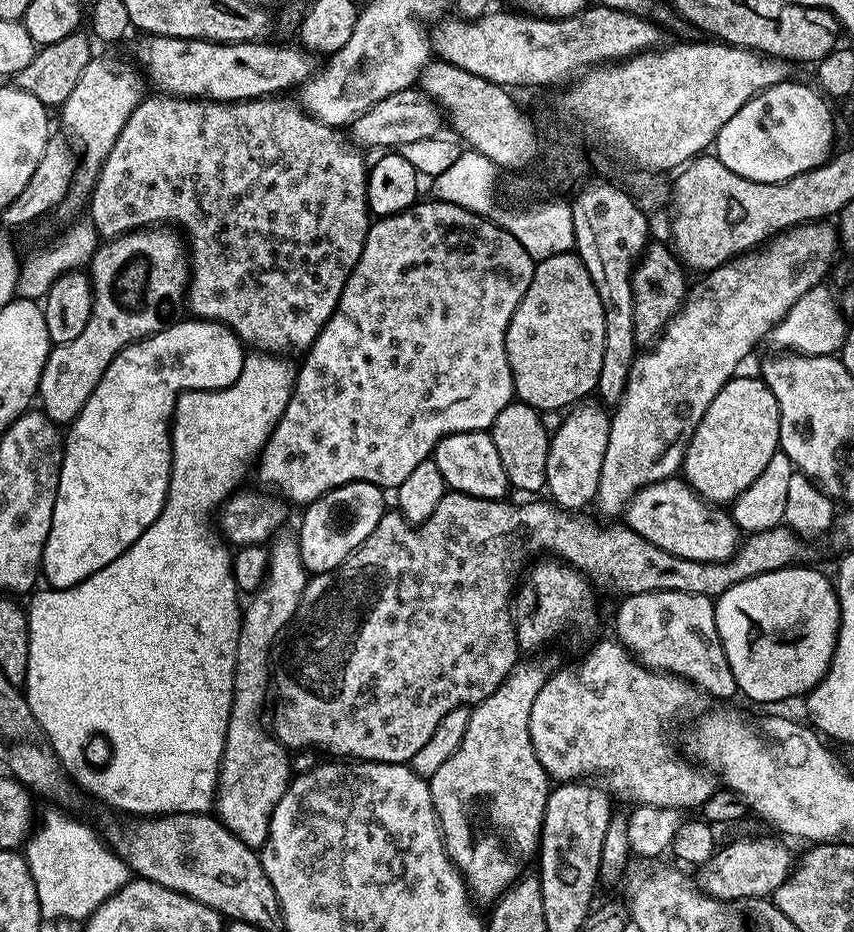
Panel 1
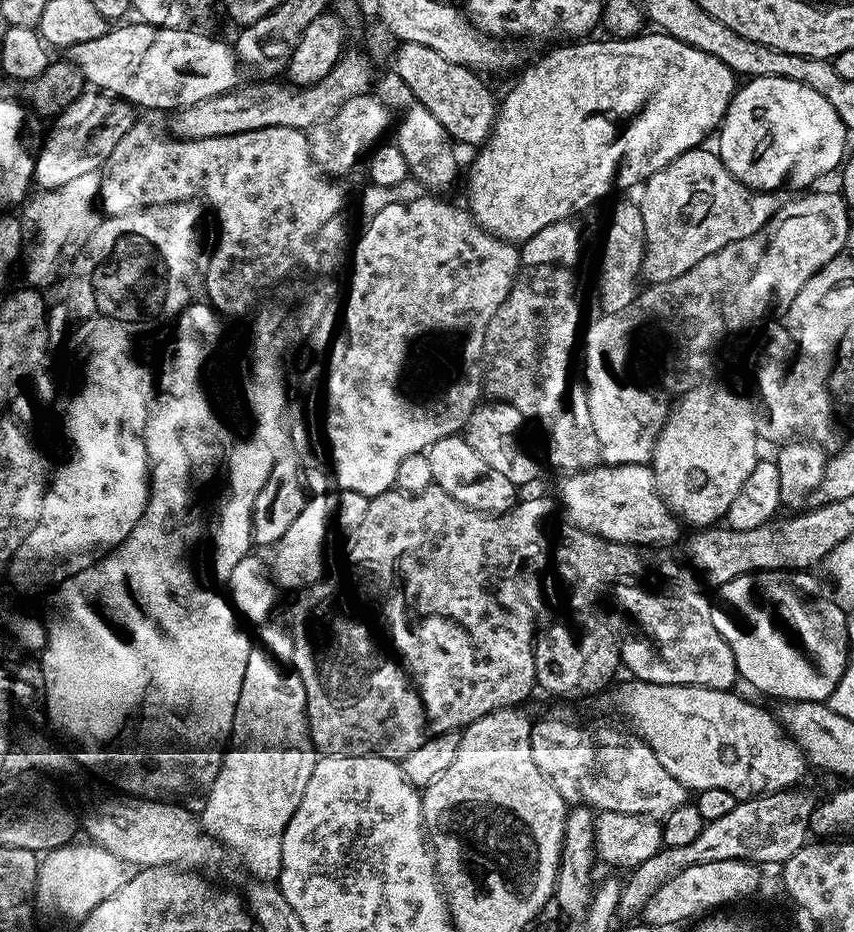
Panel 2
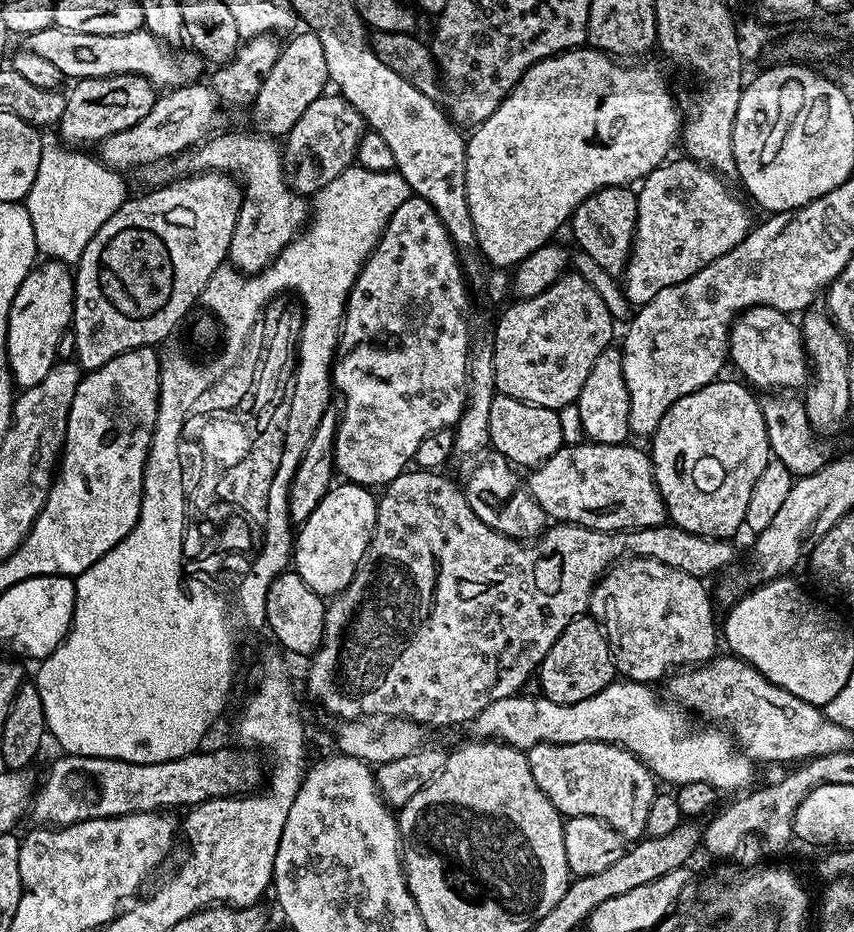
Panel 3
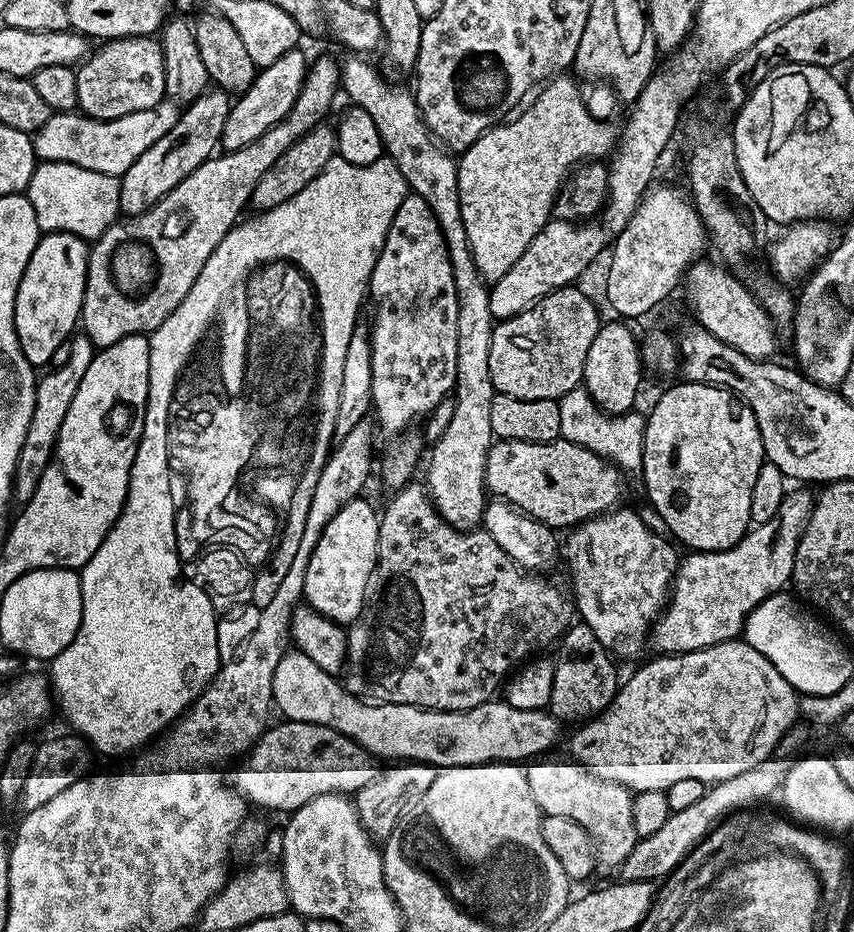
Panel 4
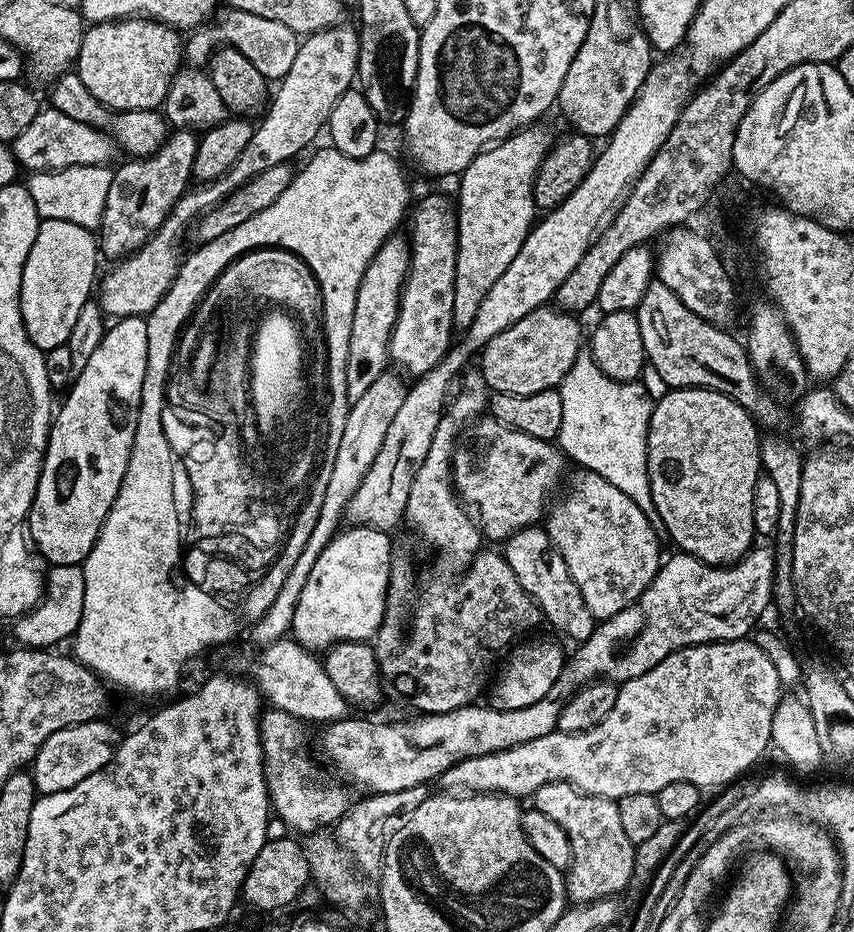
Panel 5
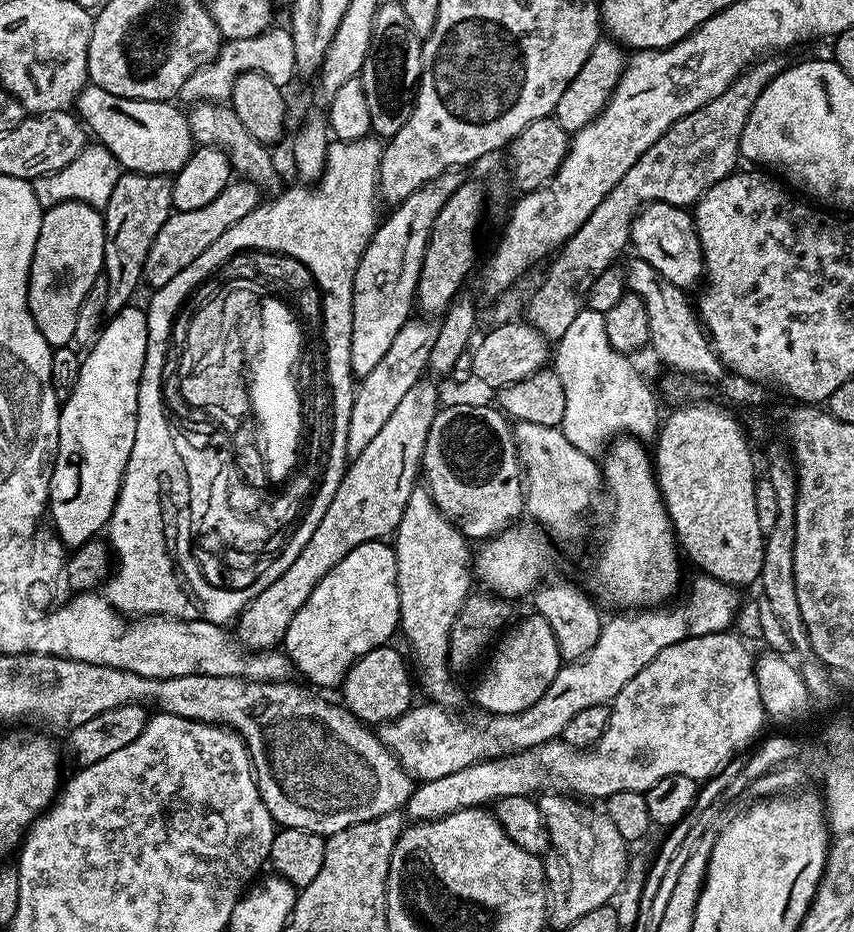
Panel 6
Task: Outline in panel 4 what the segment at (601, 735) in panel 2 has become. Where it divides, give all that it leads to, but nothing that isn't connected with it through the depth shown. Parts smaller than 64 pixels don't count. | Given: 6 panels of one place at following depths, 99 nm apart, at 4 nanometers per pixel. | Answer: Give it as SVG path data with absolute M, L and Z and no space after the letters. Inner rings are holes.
M540 758L535 762L527 765L526 771L528 773L528 781L530 782L530 794L534 794L534 802L538 802L541 813L544 816L557 816L558 818L570 818L574 822L578 822L578 826L582 826L582 830L586 830L586 834L592 840L592 847L596 849L596 863L601 869L603 868L614 868L619 869L621 865L626 862L627 855L630 854L631 850L637 842L637 834L634 830L634 806L632 805L633 793L629 792L628 789L621 786L621 784L615 784L614 782L606 782L602 778L598 778L588 768L585 768L583 764L577 764L571 759L563 758L564 760L544 760L548 758Z

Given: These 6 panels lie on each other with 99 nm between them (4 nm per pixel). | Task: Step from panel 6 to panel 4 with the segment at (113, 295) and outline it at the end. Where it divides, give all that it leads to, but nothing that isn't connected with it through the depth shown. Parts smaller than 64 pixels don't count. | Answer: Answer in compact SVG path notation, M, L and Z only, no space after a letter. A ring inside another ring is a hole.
M209 87L208 91L202 93L197 100L193 100L181 111L178 122L170 126L170 130L163 138L158 138L142 158L136 162L123 176L119 177L120 182L120 209L125 217L141 216L146 210L150 210L186 174L194 174L202 162L211 160L217 149L220 148L222 126L226 126L226 114L230 114L233 97L221 88Z

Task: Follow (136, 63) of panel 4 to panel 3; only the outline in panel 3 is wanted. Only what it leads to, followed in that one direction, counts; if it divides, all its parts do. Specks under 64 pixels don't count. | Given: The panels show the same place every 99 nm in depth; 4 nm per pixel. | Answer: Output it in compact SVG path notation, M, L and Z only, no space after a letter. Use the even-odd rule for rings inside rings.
M134 74L86 78L85 80L75 81L71 87L72 89L67 89L66 92L68 101L58 125L58 132L65 141L73 140L74 143L72 144L76 146L84 146L80 144L96 146L99 145L101 140L110 138L110 134L118 134L118 130L130 130L130 126L142 122L142 118L146 118L146 114L150 114L158 95L157 89L150 81Z

